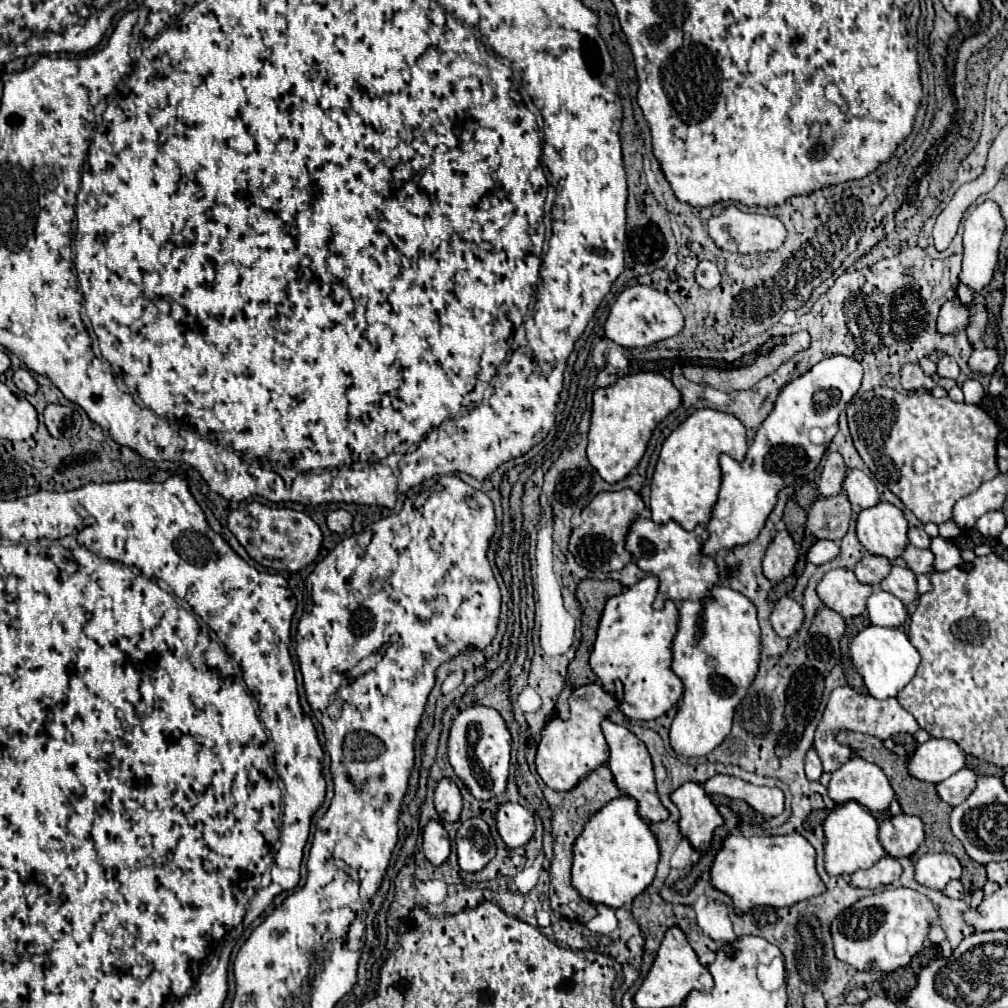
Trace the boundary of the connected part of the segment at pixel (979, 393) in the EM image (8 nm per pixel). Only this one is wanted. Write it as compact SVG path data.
M966 380L962 384L962 392L966 396L966 402L968 404L978 404L984 396L984 390L982 390L982 384L978 380Z

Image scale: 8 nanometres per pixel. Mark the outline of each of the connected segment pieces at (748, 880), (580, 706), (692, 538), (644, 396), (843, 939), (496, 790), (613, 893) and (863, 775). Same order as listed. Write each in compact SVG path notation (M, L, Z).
M730 834L710 866L710 884L730 896L736 914L744 914L752 906L792 906L826 890L816 872L814 856L814 846L800 834L752 838Z
M598 682L574 688L568 698L570 718L562 720L558 712L554 712L542 732L540 742L536 748L536 772L540 778L554 790L570 790L578 784L578 778L582 774L590 774L590 770L596 770L598 766L608 762L608 744L604 740L604 734L600 730L602 718L608 716L608 712L616 706L616 700L602 690Z
M640 516L630 524L626 550L632 554L640 570L654 574L660 580L654 608L660 610L666 600L700 600L710 596L710 588L720 580L720 574L714 558L700 554L700 548L706 540L708 532L704 524L696 526L690 532L682 530L682 526L678 526L674 520L666 524L656 524L650 518Z
M638 372L616 380L608 388L598 388L594 392L592 420L588 430L588 462L598 470L606 482L618 482L638 466L646 452L646 444L652 430L662 418L680 406L680 392L674 384L658 372Z
M892 888L860 898L856 904L842 910L830 924L836 958L856 970L876 968L882 974L894 972L896 968L906 966L912 956L928 944L926 936L932 918L936 918L932 902L910 888Z
M472 706L456 716L448 738L448 760L474 798L490 800L506 788L510 770L510 740L512 736L494 708Z
M622 794L608 804L604 804L596 814L592 814L578 838L572 846L572 886L578 890L578 894L590 902L604 904L610 908L620 908L622 904L630 904L654 878L656 864L658 864L658 844L654 834L650 832L648 824L638 816L634 798Z
M858 756L848 760L846 764L842 764L830 776L832 778L830 778L830 784L828 784L828 794L836 804L844 804L844 802L854 800L854 802L862 804L864 808L868 808L870 812L880 812L880 810L886 810L888 804L894 798L894 790L892 790L888 778L884 776L884 772L876 764L866 762L866 760L858 758Z

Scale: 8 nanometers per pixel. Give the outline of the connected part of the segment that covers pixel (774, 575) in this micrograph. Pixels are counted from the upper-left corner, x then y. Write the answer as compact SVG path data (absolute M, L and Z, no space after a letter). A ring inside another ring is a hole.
M778 530L762 558L762 570L768 580L780 582L792 572L796 560L798 560L798 548L794 546L794 540L786 530Z

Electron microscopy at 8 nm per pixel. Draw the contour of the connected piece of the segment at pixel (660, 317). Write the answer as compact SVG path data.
M632 286L624 290L610 308L608 320L604 324L604 332L610 340L614 340L624 348L642 348L658 340L676 336L682 330L682 326L684 326L684 316L676 308L676 304L670 302L668 296L648 286Z

